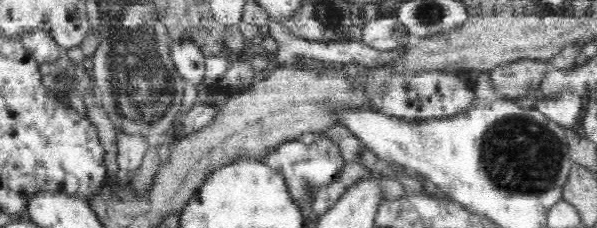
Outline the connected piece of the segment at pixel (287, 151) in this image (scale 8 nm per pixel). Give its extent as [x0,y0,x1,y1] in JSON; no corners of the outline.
[261,132,346,210]

